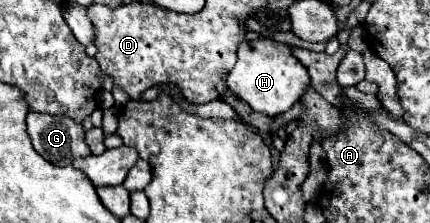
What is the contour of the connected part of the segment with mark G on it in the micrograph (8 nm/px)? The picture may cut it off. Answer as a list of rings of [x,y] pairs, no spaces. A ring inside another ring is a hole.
[[[28,112],[26,122],[34,150],[52,164],[68,166],[74,158],[90,154],[84,140],[86,130],[72,118]]]

